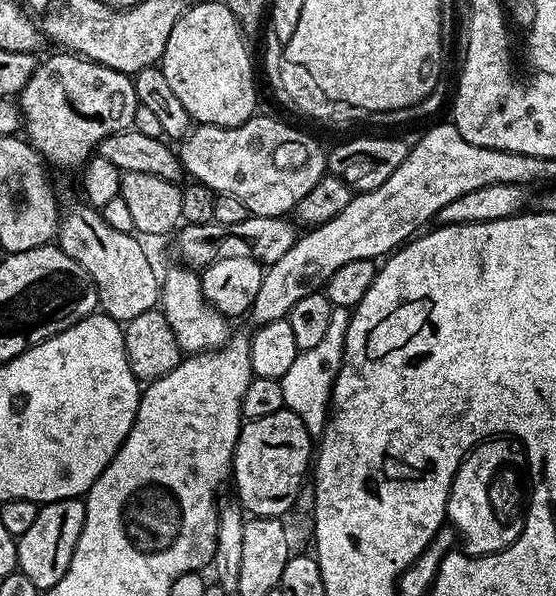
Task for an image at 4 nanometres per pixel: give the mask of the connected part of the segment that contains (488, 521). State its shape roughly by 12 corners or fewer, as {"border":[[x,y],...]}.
{"border":[[491,437],[463,460],[446,520],[471,555],[496,554],[514,528],[492,516],[486,486],[511,461]]}

